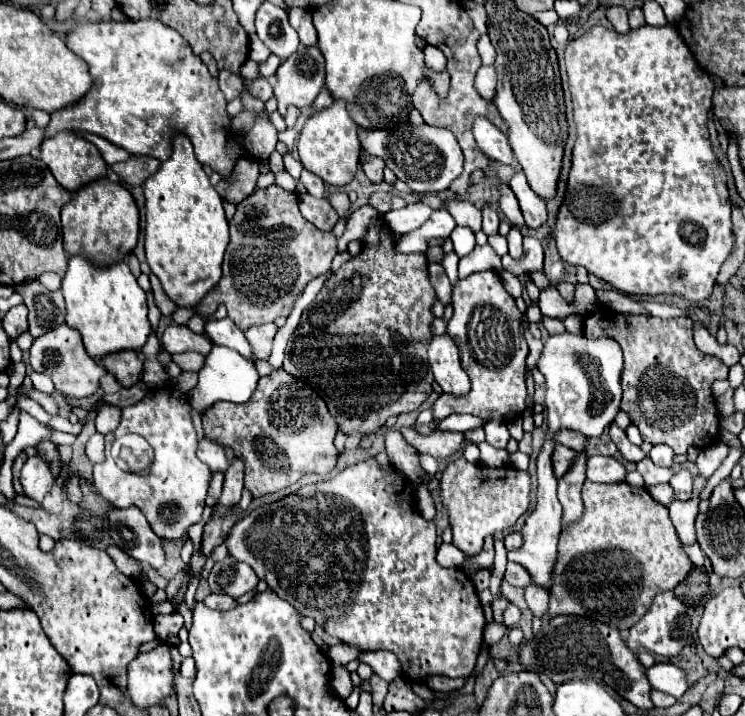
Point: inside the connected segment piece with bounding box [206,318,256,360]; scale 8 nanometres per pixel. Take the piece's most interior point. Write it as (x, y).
(223, 332)

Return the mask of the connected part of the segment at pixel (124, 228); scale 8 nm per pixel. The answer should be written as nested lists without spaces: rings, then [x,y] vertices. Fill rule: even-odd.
[[[108,178],[92,180],[74,192],[74,198],[62,206],[64,250],[70,256],[88,256],[96,264],[112,264],[124,260],[138,242],[138,206],[132,194]]]

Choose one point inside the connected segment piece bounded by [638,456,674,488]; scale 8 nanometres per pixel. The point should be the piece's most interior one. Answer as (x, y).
(653, 474)

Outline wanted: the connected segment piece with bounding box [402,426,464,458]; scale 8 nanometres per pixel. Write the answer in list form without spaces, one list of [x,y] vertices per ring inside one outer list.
[[[406,426],[402,428],[402,436],[416,450],[428,452],[434,458],[444,458],[444,456],[454,454],[460,448],[460,444],[464,442],[464,434],[462,432],[434,432],[430,436],[422,436],[414,428],[406,428]]]

